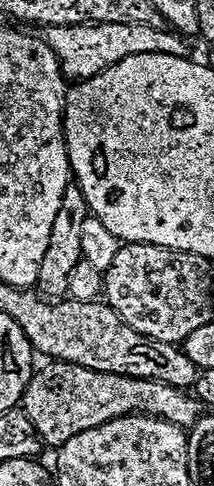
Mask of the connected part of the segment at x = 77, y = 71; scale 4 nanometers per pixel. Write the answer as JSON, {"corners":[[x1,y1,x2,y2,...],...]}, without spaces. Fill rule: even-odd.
{"corners":[[97,23,84,25,78,33,68,33,65,39,51,40,51,45,60,58,60,70,65,76,73,80,83,81,94,74,94,69,113,67,118,61,122,61,131,55,138,53,166,53,174,57,189,58,190,51,183,38,179,34,169,33,164,29,138,25,137,23],[80,34,80,35,76,35],[172,34,172,35,167,35]]}

